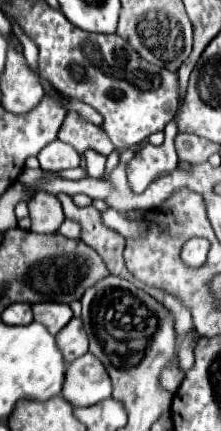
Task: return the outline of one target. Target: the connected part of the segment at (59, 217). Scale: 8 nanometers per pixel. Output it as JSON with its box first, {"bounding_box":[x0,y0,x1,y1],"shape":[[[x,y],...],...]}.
{"bounding_box":[27,191,65,233],"shape":[[[47,191],[43,195],[33,195],[27,205],[33,233],[55,233],[61,227],[65,215],[55,195]]]}

